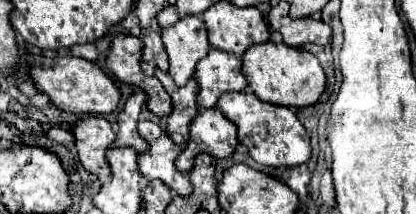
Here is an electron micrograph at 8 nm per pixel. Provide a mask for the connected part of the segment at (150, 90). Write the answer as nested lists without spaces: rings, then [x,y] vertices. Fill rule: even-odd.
[[[151,77],[151,87],[141,87],[147,93],[147,109],[155,113],[157,117],[165,117],[171,113],[171,97],[163,89],[161,81],[157,77]]]

